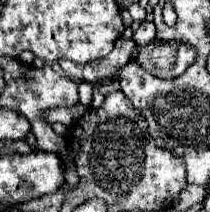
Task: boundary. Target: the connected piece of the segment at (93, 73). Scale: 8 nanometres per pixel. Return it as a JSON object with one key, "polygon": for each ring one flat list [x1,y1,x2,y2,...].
{"polygon":[[120,37,112,49,112,53,104,59,96,59,86,65,76,65,72,61,58,61,62,71,70,77,76,77,78,81,88,81,88,83,102,83,102,85,112,85,118,81,118,71,130,61,130,53,136,49,132,39]]}

